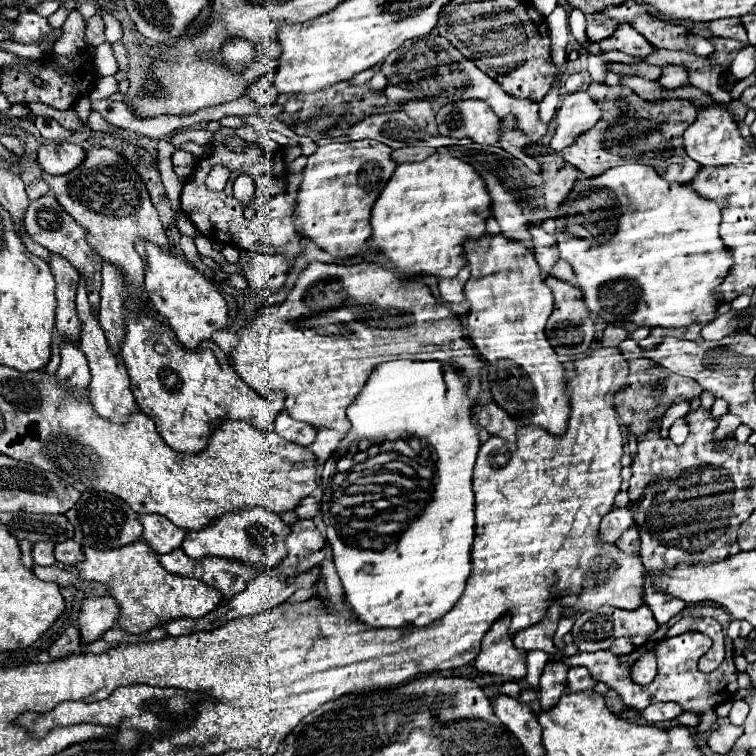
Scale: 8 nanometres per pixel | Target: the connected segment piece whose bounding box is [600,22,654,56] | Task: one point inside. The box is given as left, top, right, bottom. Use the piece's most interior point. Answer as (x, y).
(626, 39)

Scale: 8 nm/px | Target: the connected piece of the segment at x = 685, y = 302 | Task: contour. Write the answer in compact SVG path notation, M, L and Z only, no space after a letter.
M644 164L610 168L598 178L580 176L572 198L582 198L596 190L610 190L616 200L610 210L604 210L606 222L566 228L568 232L558 236L560 258L572 264L588 310L608 324L634 322L636 326L648 328L684 328L694 322L700 326L712 322L718 306L722 304L718 286L734 264L730 250L718 234L720 208L712 200L696 194L692 186L668 182L658 176L652 166Z

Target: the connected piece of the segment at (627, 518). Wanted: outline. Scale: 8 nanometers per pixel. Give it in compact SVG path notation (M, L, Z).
M630 506L608 512L600 524L600 540L604 540L604 542L618 540L622 532L626 532L630 526L634 526L632 516L634 516L634 508L630 508Z

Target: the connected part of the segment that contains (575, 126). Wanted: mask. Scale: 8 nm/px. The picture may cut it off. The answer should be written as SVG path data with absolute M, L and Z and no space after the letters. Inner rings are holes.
M568 94L562 108L556 114L556 134L550 142L554 152L562 152L572 146L576 138L588 132L602 118L602 110L588 94Z

